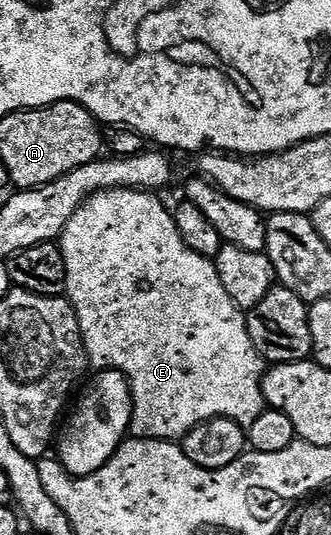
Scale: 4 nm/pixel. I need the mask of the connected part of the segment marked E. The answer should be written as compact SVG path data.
M112 188L92 194L68 218L68 226L60 237L60 247L64 254L66 267L65 299L70 301L76 318L80 322L82 341L91 365L98 370L113 370L122 372L130 382L130 396L134 400L134 413L130 419L129 435L140 440L169 440L181 441L197 424L206 420L214 420L217 416L235 420L237 424L248 426L267 407L266 399L262 396L262 378L264 361L256 350L252 338L248 334L246 312L239 308L236 302L224 290L224 282L220 282L217 263L211 257L196 254L180 238L180 230L176 230L173 211L162 205L161 195L141 188Z

